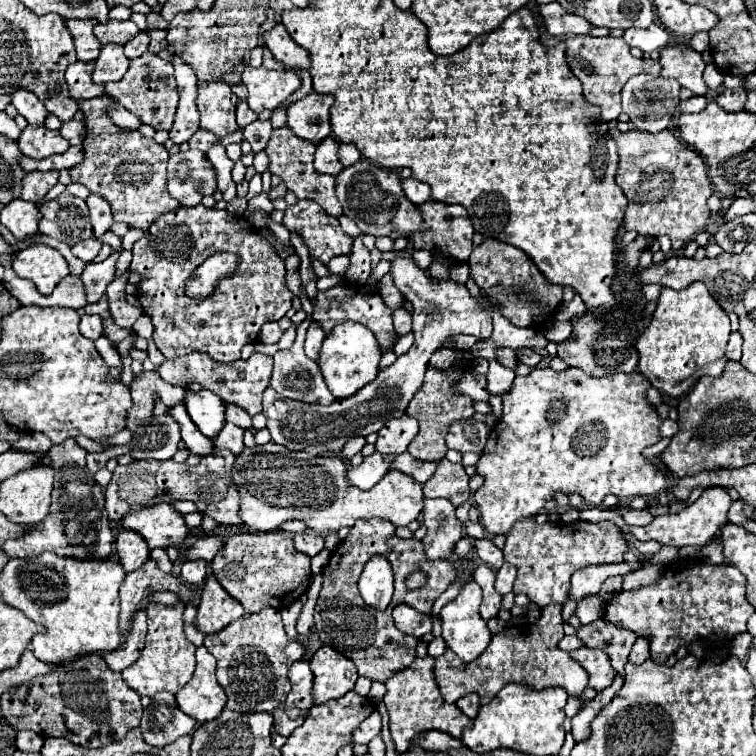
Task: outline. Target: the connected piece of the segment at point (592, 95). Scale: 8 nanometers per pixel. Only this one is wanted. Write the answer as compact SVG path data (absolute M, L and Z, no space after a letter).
M564 35L560 37L566 41L566 59L572 73L582 81L584 99L596 107L600 107L602 121L618 119L620 115L620 91L624 83L638 73L660 75L660 63L654 59L636 59L630 55L630 47L616 37L592 37L592 35Z

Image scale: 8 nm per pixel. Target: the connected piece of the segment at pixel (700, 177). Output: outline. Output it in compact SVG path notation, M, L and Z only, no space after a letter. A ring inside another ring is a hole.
M614 129L608 133L616 141L620 155L616 183L628 199L622 227L646 237L668 235L672 241L672 251L682 251L684 245L694 239L694 235L704 231L712 219L706 201L714 191L702 157L684 145L670 129L658 133L638 129L622 133Z

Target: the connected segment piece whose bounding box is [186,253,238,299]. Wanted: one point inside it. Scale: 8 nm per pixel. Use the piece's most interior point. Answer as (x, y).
(201, 284)

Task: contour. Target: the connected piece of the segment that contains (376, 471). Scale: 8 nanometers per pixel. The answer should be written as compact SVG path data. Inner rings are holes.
M374 451L370 457L366 457L362 461L360 467L350 467L348 469L348 483L350 485L356 485L358 489L372 489L382 477L384 473L390 469L390 463L394 461L394 457L382 457L378 455L378 451Z

